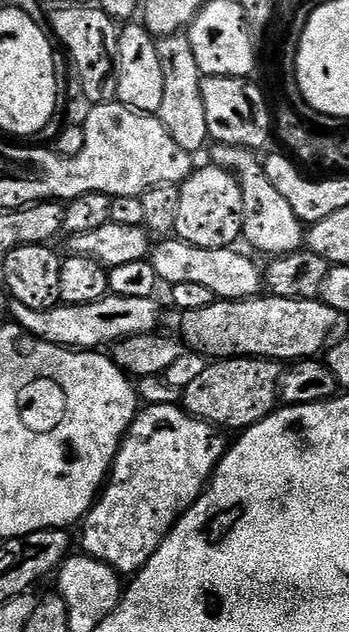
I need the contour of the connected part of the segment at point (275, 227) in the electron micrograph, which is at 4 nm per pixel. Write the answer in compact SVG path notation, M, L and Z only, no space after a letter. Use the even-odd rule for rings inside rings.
M213 144L211 164L233 173L242 187L244 196L243 240L249 241L260 253L268 253L269 258L285 257L287 253L299 253L306 245L306 226L294 215L290 203L282 199L281 193L266 179L261 158L251 149Z

